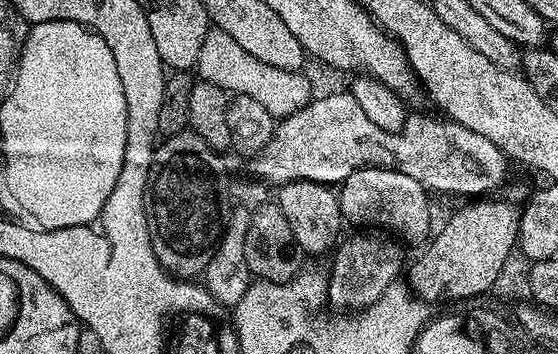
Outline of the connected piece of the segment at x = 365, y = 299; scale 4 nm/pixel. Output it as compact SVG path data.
M375 233L369 234L373 235L357 235L349 238L347 241L342 240L334 250L333 256L335 255L335 257L327 279L329 282L329 305L332 306L332 308L337 308L334 310L360 311L366 309L368 305L375 303L380 295L383 295L387 287L400 278L404 270L405 262L403 263L403 251L399 247L401 245L392 238L383 236L387 238L385 239L375 236L378 235Z

